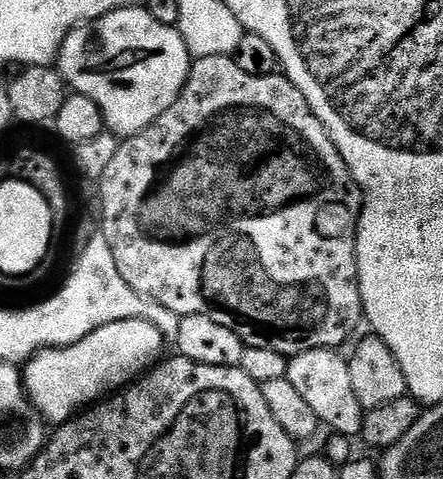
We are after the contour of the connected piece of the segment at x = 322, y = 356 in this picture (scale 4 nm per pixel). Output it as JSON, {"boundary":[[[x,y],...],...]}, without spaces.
{"boundary":[[[324,347],[304,351],[289,359],[289,374],[291,385],[295,385],[307,405],[315,413],[318,424],[330,427],[338,436],[357,437],[361,434],[365,411],[359,397],[355,397],[355,389],[351,386],[351,369],[349,361],[339,355],[336,349]]]}

